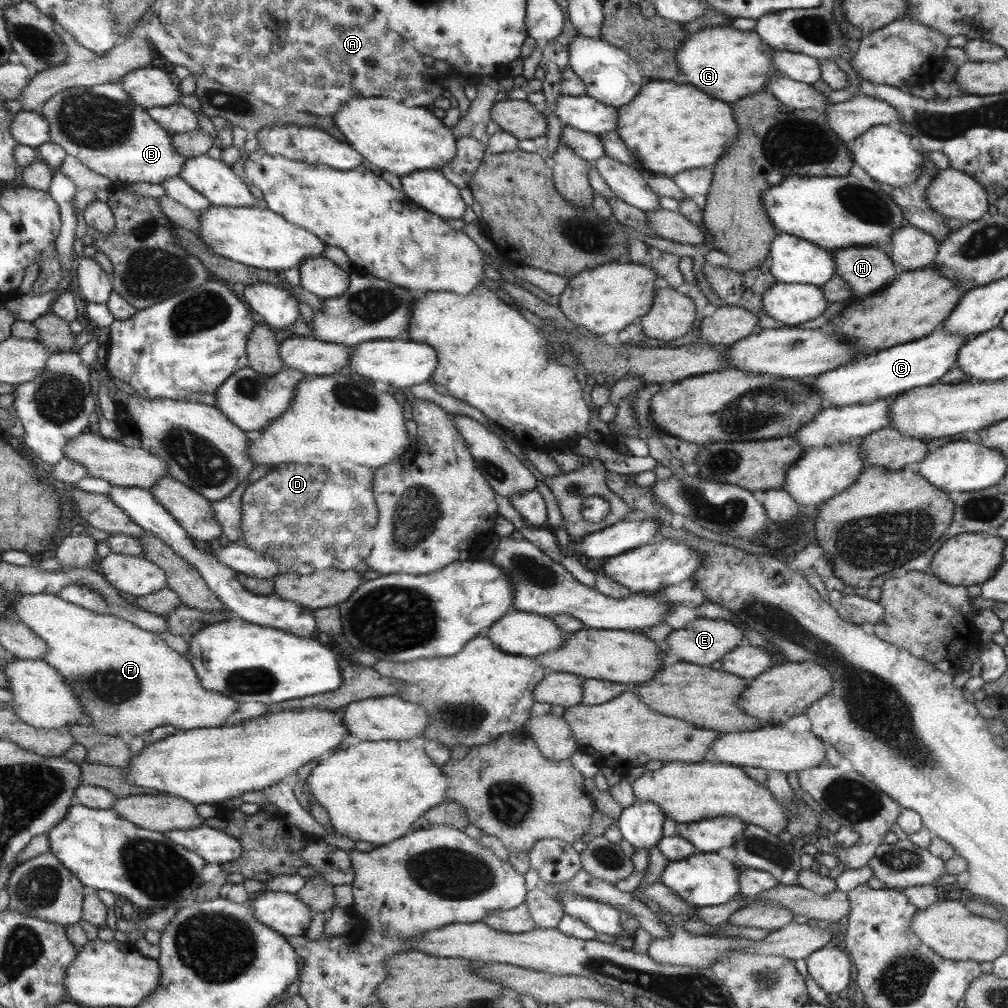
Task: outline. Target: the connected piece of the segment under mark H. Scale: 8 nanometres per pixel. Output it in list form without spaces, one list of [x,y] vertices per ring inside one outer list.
[[[849,247],[828,252],[835,261],[835,274],[849,285],[854,298],[877,294],[897,276],[893,260],[885,249]]]

